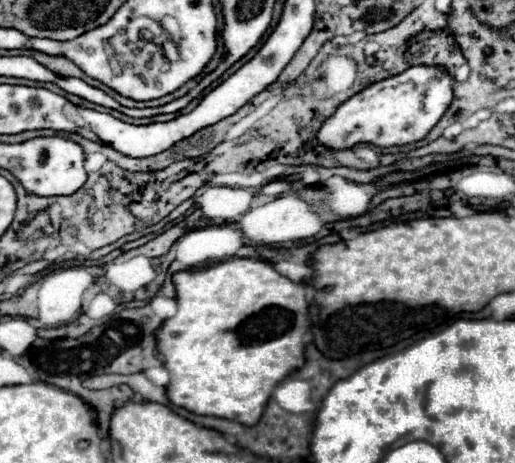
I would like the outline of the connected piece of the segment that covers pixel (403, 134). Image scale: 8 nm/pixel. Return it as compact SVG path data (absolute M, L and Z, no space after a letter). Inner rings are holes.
M412 66L398 76L366 86L362 92L342 102L336 108L336 112L322 124L316 138L322 146L330 150L348 150L356 144L374 144L380 148L412 144L412 142L422 140L438 124L442 114L448 110L450 102L452 102L452 78L442 66Z

